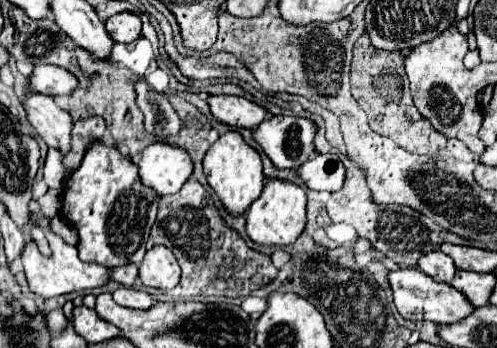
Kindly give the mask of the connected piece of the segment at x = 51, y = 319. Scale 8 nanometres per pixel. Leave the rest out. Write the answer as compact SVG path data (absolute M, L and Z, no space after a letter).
M50 310L50 312L46 314L46 324L48 324L48 328L50 328L52 332L64 330L66 322L64 322L64 314L62 314L62 310Z

